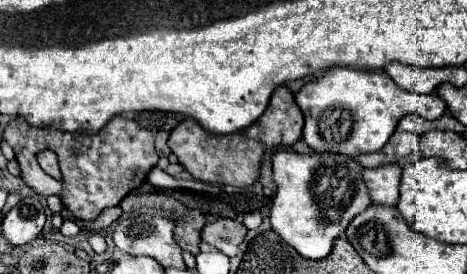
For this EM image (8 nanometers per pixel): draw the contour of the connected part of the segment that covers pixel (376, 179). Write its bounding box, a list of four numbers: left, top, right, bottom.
[363,165,401,207]

